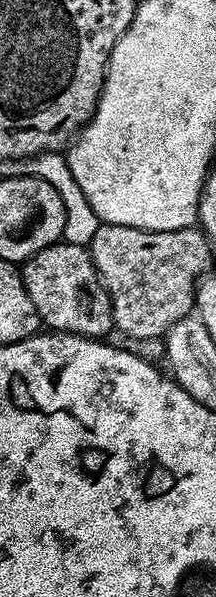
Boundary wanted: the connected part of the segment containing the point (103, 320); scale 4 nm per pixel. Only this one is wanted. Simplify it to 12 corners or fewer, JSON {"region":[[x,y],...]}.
{"region":[[87,247],[22,264],[44,328],[112,334],[111,298]]}

